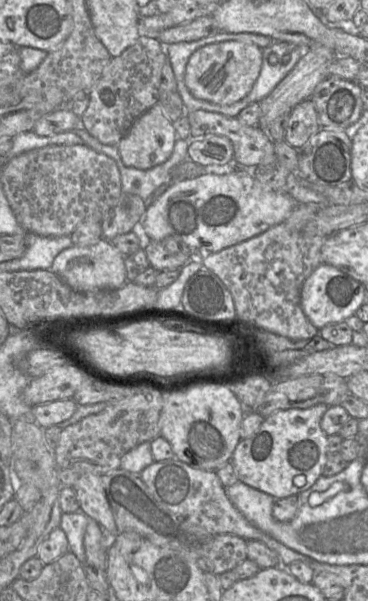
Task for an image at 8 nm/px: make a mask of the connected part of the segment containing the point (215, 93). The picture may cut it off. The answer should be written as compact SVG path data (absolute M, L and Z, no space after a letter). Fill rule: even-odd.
M224 41L200 47L190 56L185 84L197 99L218 105L231 105L243 99L259 77L263 62L262 48L252 43Z

